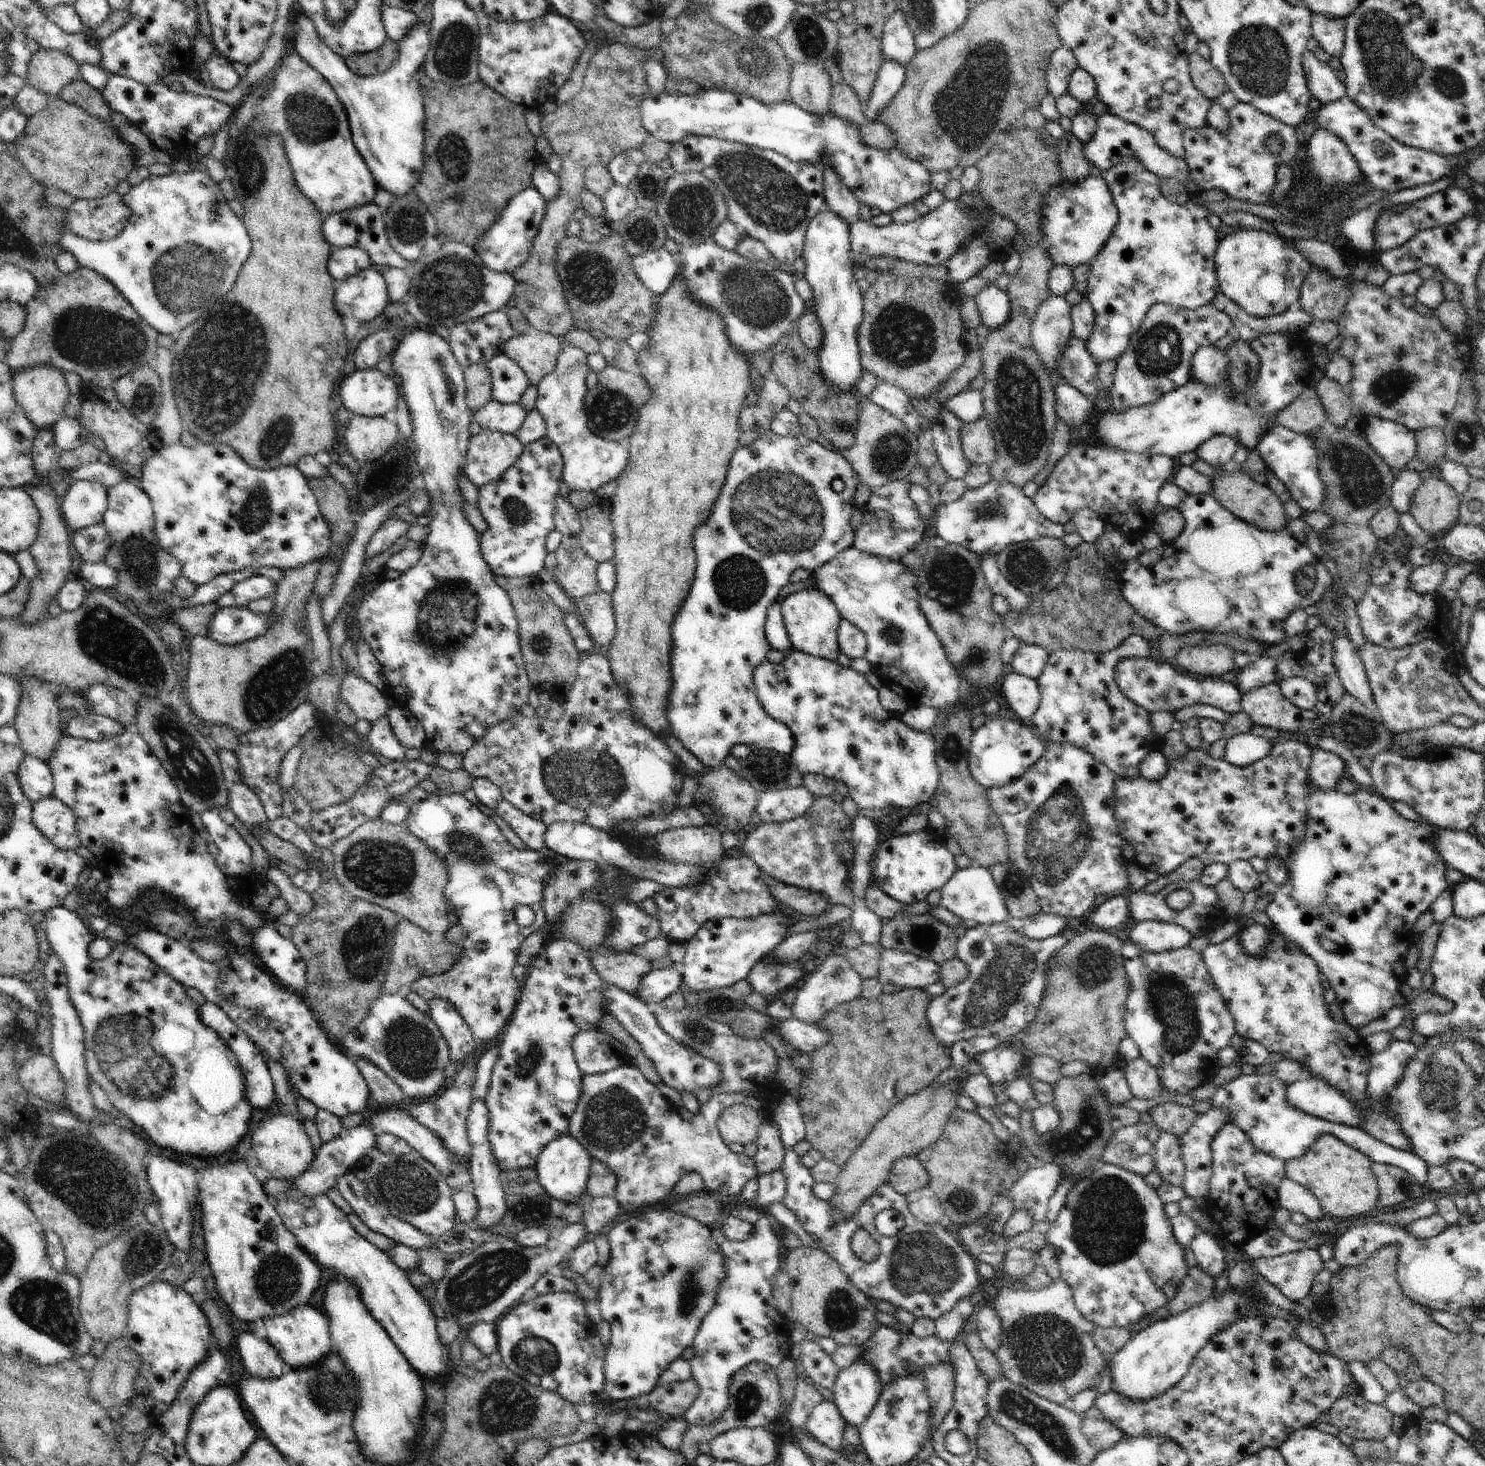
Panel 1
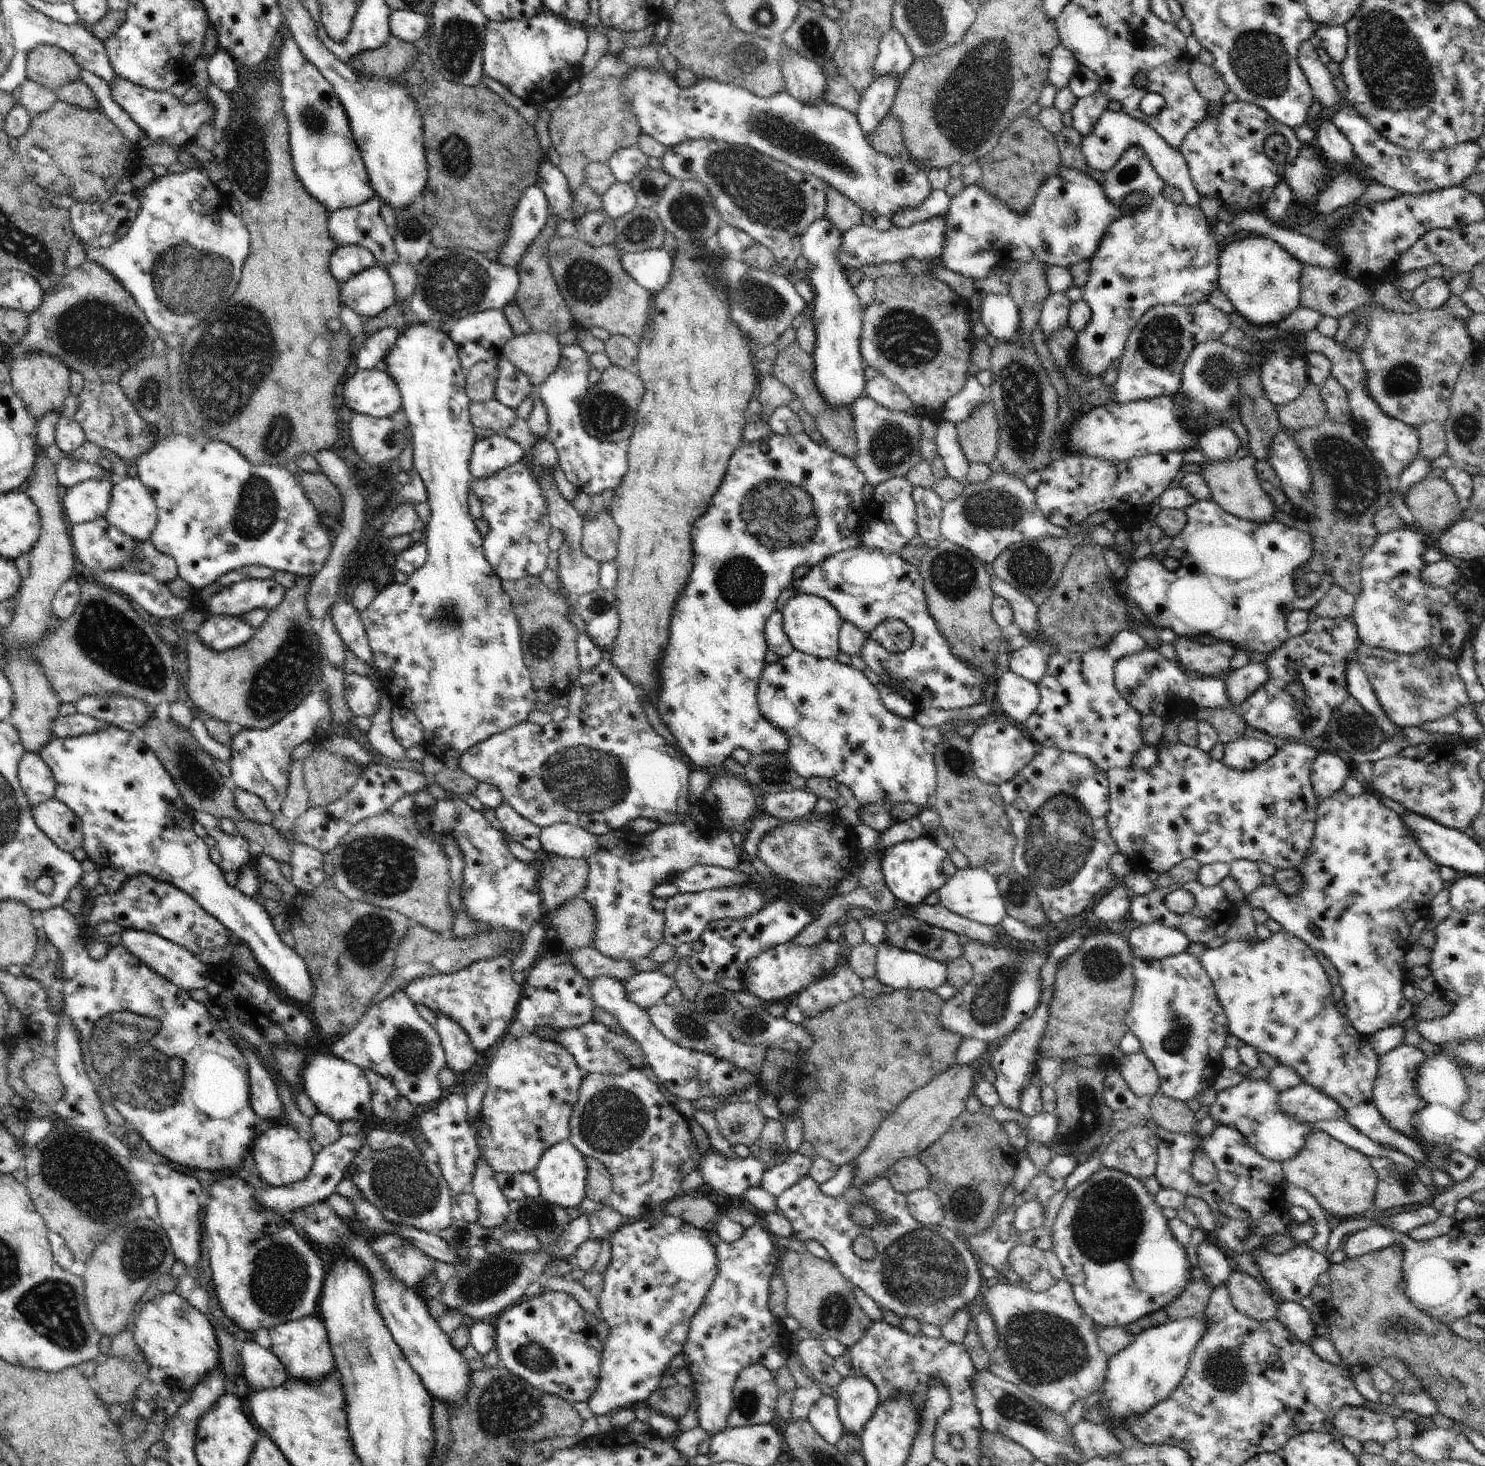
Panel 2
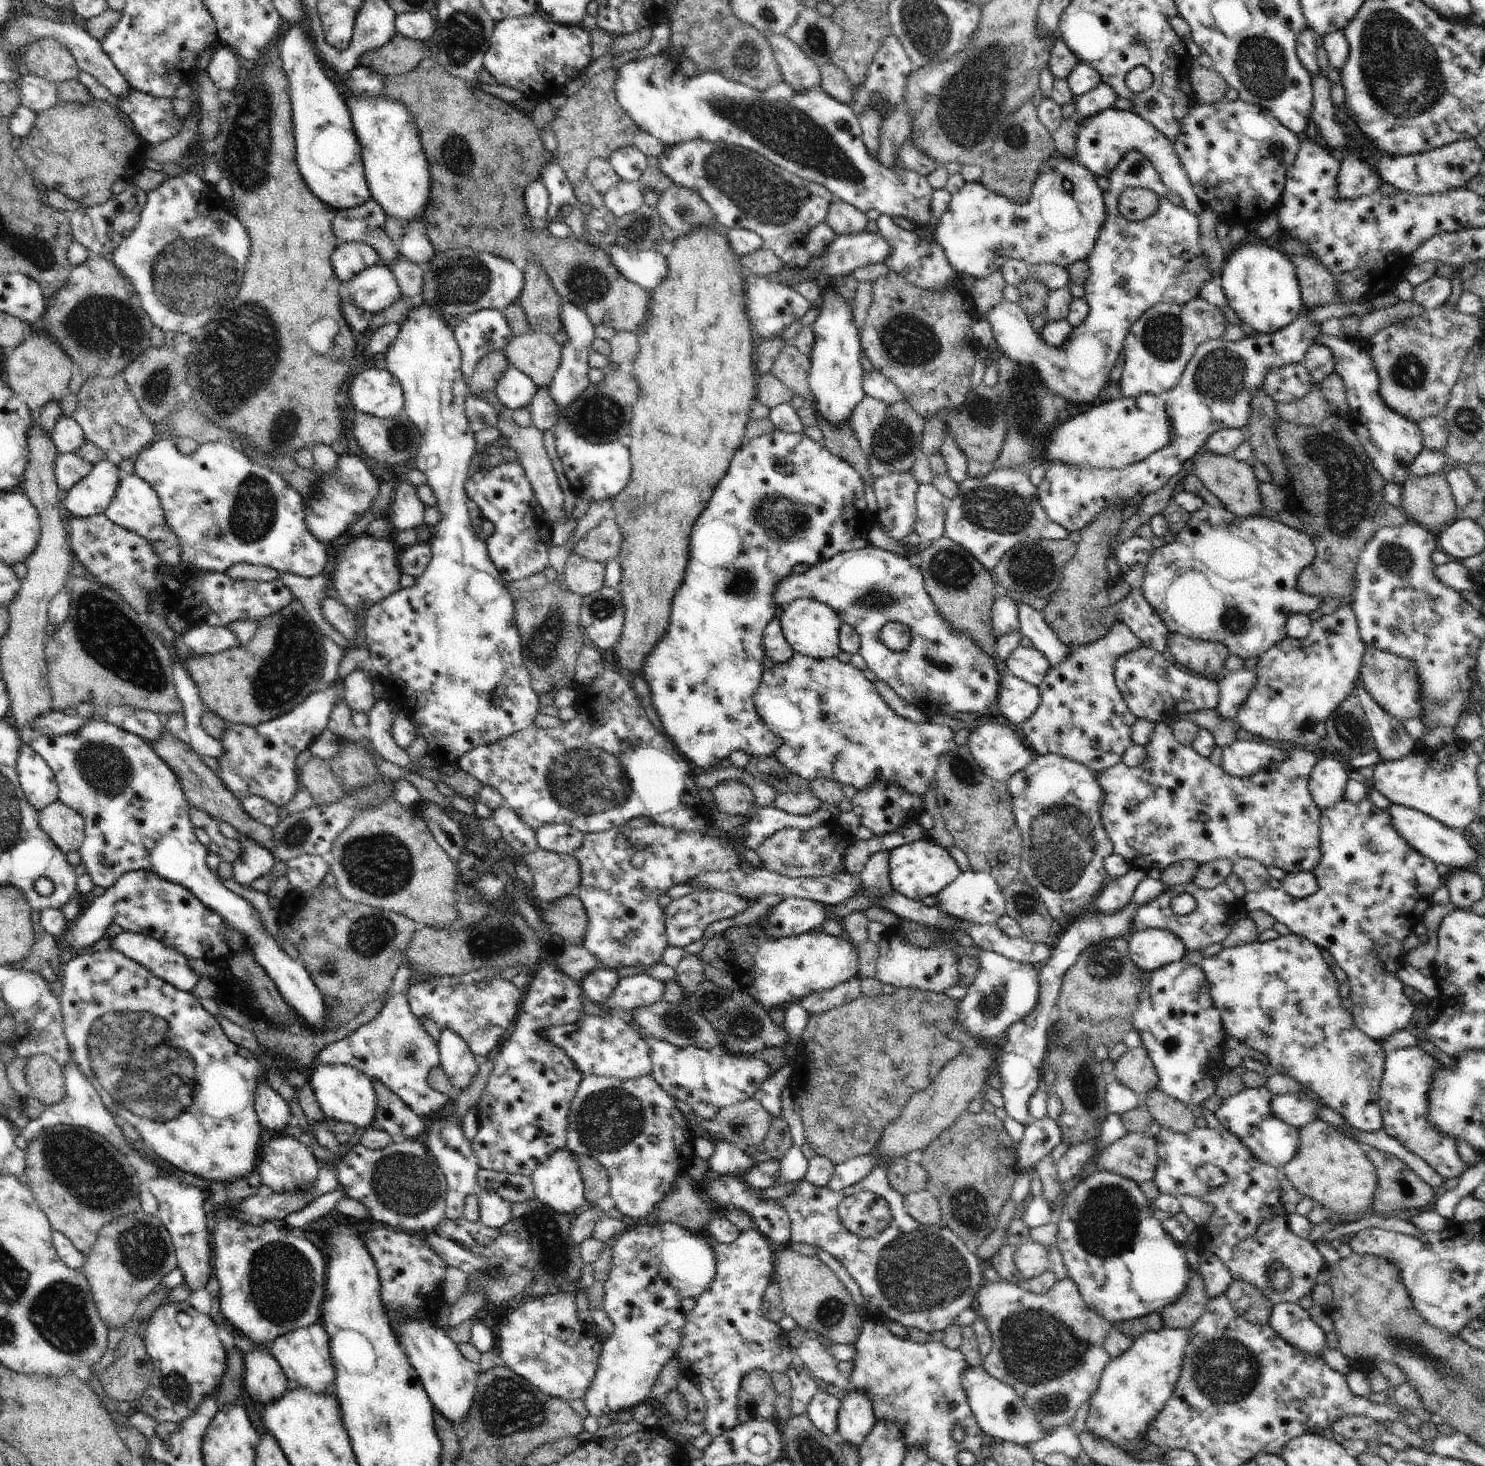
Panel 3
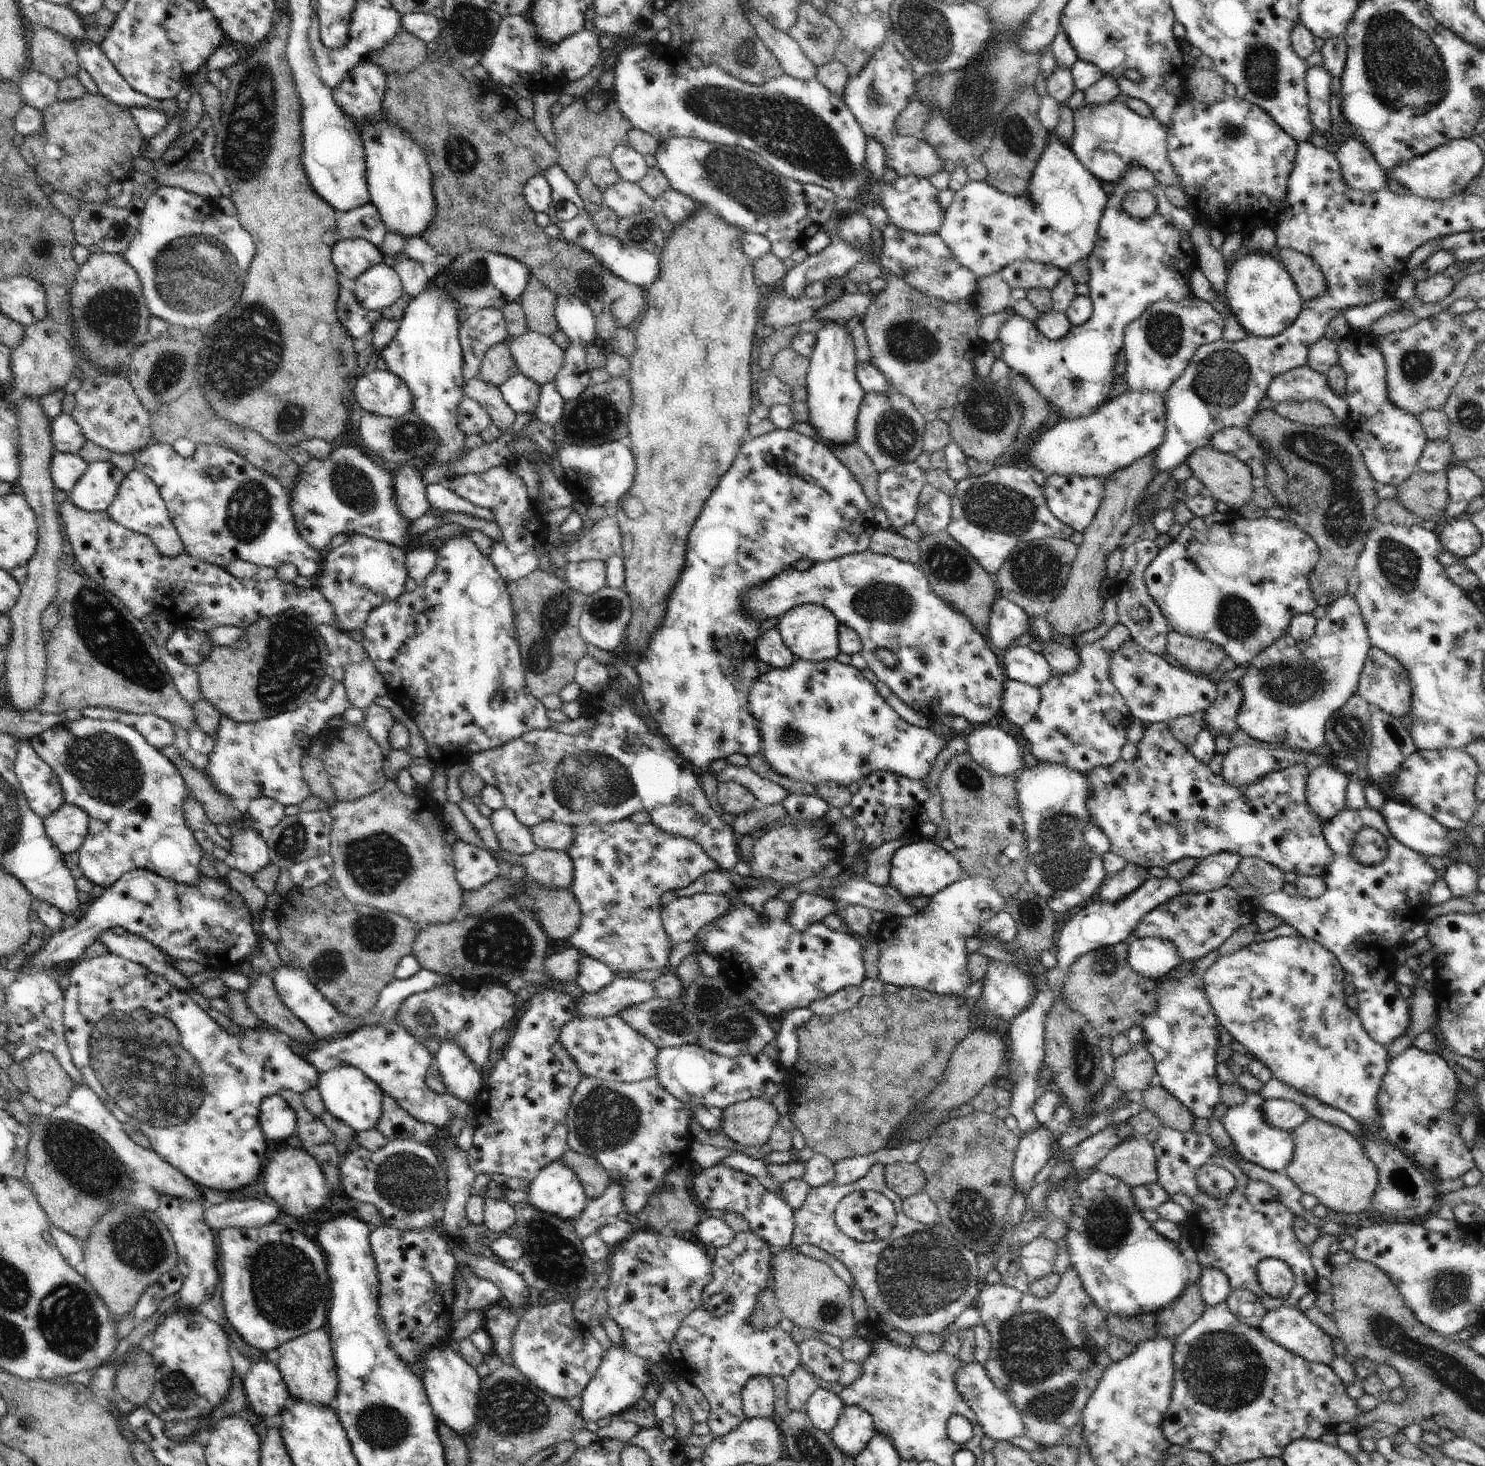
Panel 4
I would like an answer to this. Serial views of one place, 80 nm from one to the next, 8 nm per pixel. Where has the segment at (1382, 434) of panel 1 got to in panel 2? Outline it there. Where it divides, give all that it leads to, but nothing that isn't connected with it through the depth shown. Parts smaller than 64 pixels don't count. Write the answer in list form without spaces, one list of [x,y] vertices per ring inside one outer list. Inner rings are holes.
[[[1312,329],[1306,334],[1305,350],[1307,353],[1312,351],[1324,353],[1330,359],[1331,376],[1339,380],[1346,389],[1356,434],[1362,439],[1368,450],[1373,452],[1374,458],[1382,465],[1389,480],[1395,483],[1419,453],[1418,429],[1400,419],[1388,416],[1378,406],[1378,403],[1373,401],[1367,387],[1367,372],[1361,359],[1360,350],[1349,350],[1344,343],[1338,343],[1332,337],[1322,336],[1316,329]]]

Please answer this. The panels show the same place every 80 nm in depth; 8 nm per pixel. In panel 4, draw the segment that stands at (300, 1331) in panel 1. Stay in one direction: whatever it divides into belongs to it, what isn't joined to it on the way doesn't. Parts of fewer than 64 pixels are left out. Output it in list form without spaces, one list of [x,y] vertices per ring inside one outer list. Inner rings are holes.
[[[326,1328],[309,1332],[275,1350],[274,1361],[294,1401],[306,1401],[323,1407],[336,1406],[338,1375],[331,1338]]]

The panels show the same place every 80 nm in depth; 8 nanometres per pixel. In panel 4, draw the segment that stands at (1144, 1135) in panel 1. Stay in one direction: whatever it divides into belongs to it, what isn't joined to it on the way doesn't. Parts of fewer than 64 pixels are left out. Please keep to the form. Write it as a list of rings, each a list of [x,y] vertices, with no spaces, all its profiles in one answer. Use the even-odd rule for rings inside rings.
[[[1132,1137],[1113,1148],[1095,1167],[1108,1176],[1120,1179],[1130,1188],[1156,1183],[1159,1177],[1154,1147],[1145,1137]]]

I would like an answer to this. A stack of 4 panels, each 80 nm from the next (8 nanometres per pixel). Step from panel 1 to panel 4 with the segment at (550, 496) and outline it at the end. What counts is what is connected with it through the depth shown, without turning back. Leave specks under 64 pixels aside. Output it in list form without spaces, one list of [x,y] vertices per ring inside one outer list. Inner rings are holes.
[[[499,465],[483,473],[460,475],[446,485],[459,497],[473,505],[488,508],[495,514],[502,540],[495,542],[489,559],[507,583],[528,576],[539,568],[537,554],[544,553],[543,544],[550,532],[546,517],[536,510],[536,502],[528,500],[526,486],[515,471],[512,472],[512,468],[511,465]]]

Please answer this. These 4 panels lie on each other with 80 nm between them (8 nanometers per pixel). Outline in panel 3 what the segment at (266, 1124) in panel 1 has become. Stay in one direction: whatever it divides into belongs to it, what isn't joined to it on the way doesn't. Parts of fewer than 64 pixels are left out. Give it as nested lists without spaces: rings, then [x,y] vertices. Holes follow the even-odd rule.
[[[282,1133],[272,1136],[268,1145],[261,1148],[257,1168],[262,1183],[275,1193],[300,1193],[314,1188],[320,1170],[320,1162],[314,1157],[314,1153],[298,1141],[297,1137],[286,1136]]]

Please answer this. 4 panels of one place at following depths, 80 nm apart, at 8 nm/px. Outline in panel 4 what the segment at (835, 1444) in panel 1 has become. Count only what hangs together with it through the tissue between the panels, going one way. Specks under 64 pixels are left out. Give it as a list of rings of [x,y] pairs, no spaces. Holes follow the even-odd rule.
[[[818,1387],[806,1401],[804,1412],[816,1428],[829,1434],[845,1407],[840,1395]]]

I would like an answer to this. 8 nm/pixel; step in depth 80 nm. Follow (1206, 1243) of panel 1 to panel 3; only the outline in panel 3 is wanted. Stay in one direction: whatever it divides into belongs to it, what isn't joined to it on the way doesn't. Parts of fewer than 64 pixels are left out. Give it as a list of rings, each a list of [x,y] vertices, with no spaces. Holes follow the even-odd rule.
[[[1212,1253],[1199,1254],[1199,1262],[1198,1272],[1202,1275],[1208,1298],[1224,1295],[1233,1281],[1230,1270]]]

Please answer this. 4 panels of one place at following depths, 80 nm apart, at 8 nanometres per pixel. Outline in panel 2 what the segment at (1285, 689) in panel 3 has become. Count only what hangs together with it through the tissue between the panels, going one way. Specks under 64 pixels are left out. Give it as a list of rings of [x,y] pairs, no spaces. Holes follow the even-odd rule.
[[[1318,617],[1304,634],[1290,637],[1280,648],[1269,652],[1264,662],[1269,672],[1267,681],[1257,691],[1251,693],[1234,711],[1245,720],[1247,726],[1266,732],[1270,736],[1278,736],[1278,738],[1290,739],[1298,743],[1320,738],[1324,732],[1330,730],[1330,722],[1335,710],[1350,696],[1345,675],[1346,669],[1351,658],[1356,660],[1357,648],[1362,645],[1356,625],[1350,617]],[[1292,682],[1302,684],[1306,693],[1305,700],[1296,700],[1286,691],[1286,686]]]

